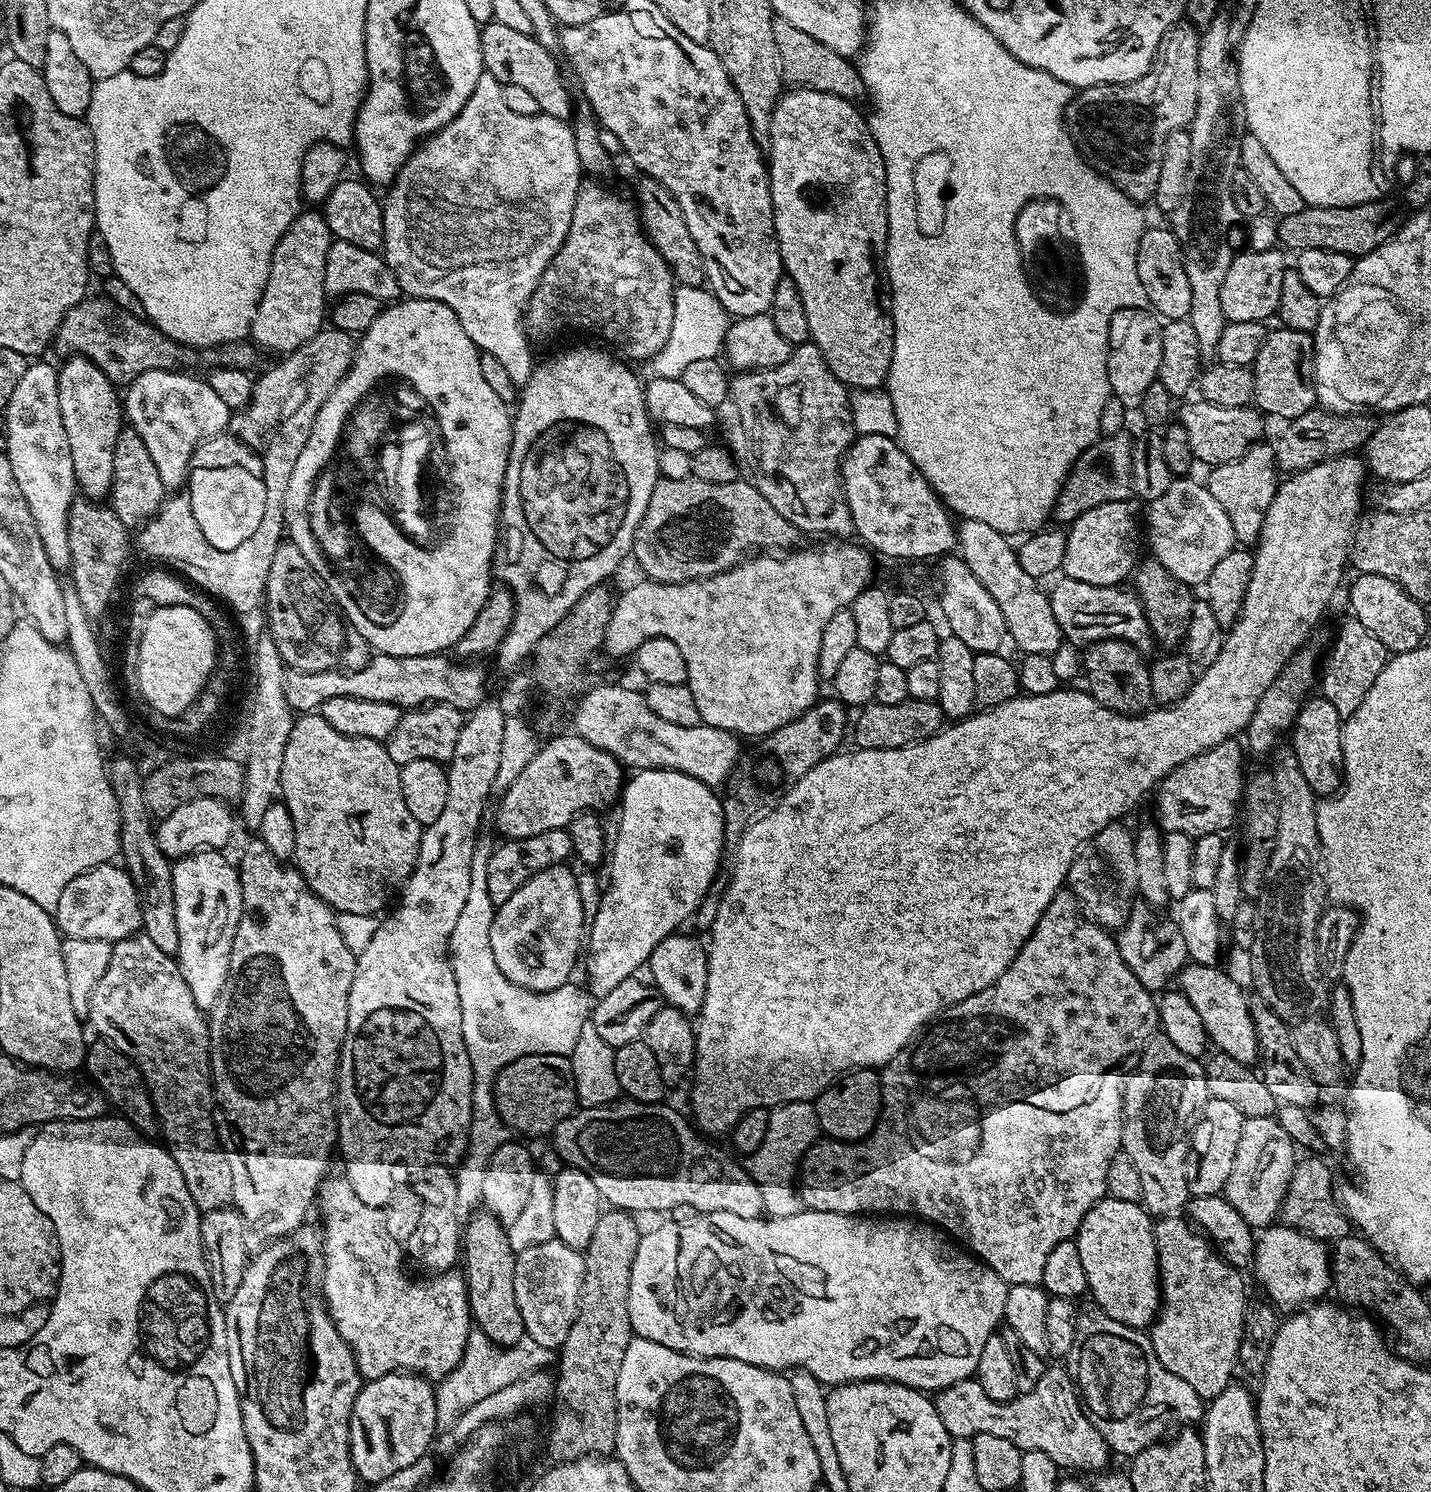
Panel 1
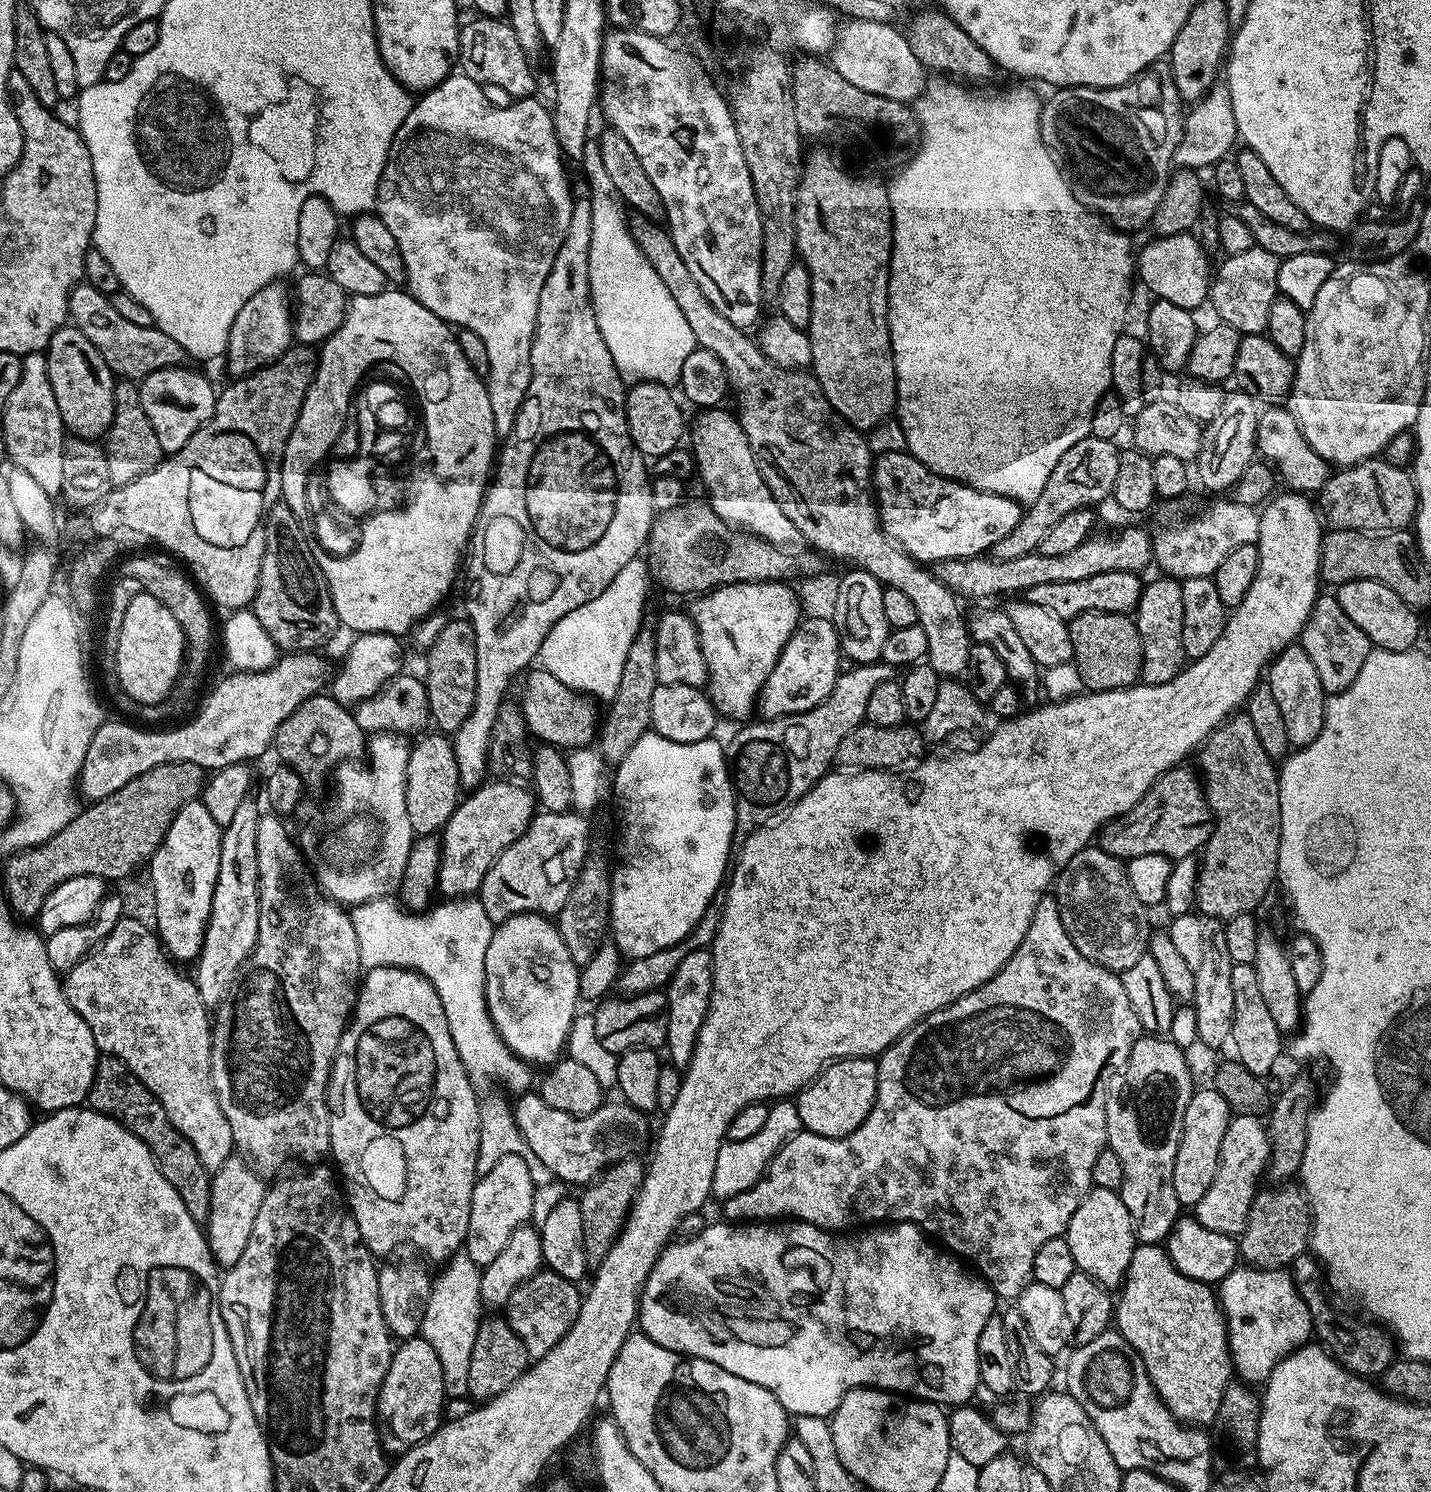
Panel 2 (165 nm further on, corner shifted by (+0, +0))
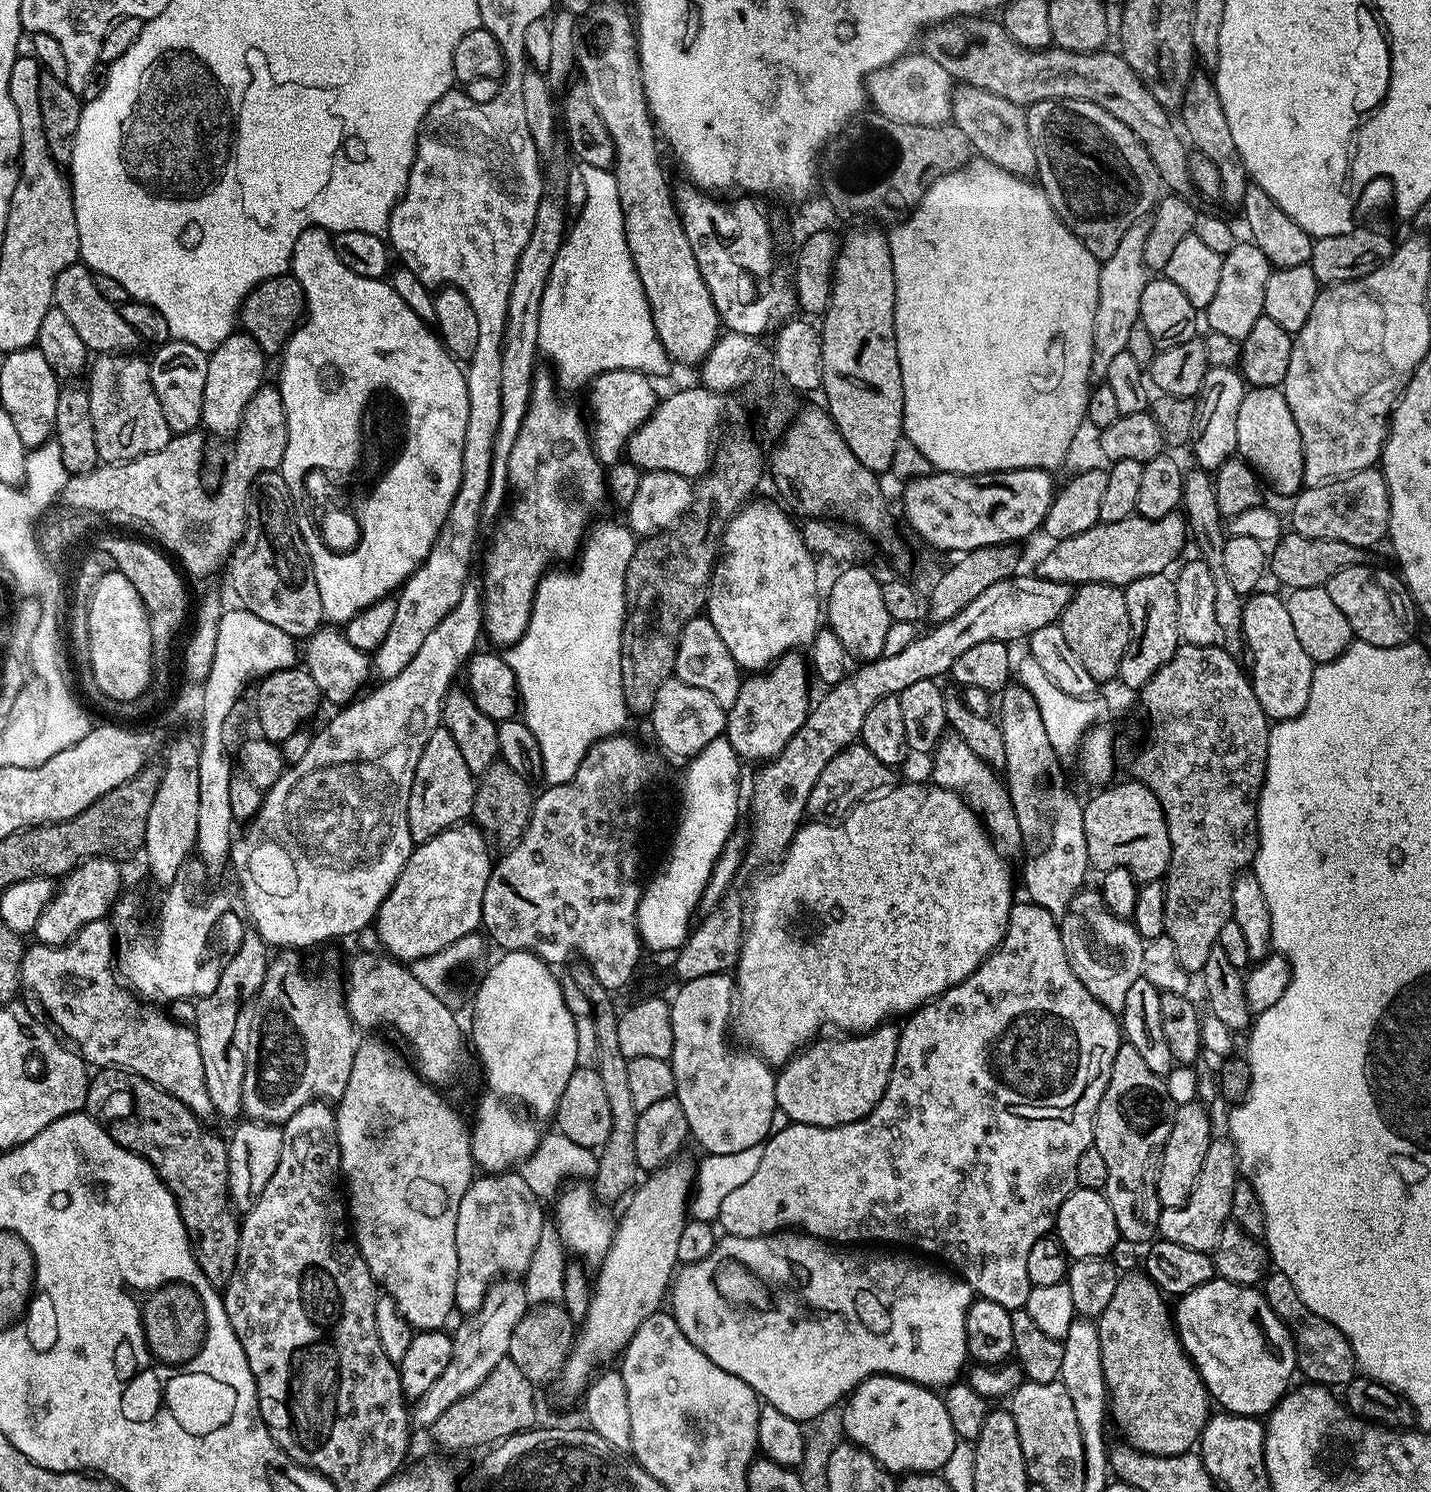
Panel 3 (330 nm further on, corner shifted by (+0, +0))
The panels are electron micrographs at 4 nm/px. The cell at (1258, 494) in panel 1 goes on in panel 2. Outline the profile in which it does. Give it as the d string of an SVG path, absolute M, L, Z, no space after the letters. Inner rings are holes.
M1232 390L1225 395L1224 405L1222 406L1222 414L1214 422L1211 429L1212 437L1203 441L1200 454L1194 464L1194 476L1200 479L1200 484L1210 491L1216 492L1212 494L1227 493L1238 482L1238 478L1242 478L1242 470L1246 470L1246 466L1250 466L1253 460L1257 459L1258 451L1256 446L1256 431L1258 430L1261 409L1258 407L1258 401L1255 396L1246 394L1239 390Z

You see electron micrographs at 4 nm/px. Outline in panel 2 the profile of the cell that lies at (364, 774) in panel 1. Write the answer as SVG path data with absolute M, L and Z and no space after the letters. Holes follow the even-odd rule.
M331 694L311 696L302 702L282 726L278 726L274 752L285 765L296 771L305 785L316 784L336 765L349 759L360 758L366 752L366 734L358 726L355 715Z

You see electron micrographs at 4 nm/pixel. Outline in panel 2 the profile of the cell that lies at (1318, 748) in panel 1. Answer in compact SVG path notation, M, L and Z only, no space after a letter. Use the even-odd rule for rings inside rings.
M1299 643L1289 644L1268 665L1266 683L1270 686L1270 694L1274 694L1274 699L1278 702L1289 745L1303 746L1314 742L1314 738L1322 734L1322 722L1326 718L1326 693L1322 678L1318 678L1318 670L1314 670L1314 662L1310 662L1310 654L1306 654Z

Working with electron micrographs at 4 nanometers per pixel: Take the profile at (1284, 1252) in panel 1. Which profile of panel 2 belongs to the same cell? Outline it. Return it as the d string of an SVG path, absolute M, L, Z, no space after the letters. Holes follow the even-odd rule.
M1237 1266L1220 1281L1218 1299L1228 1324L1228 1350L1232 1353L1232 1367L1235 1375L1249 1386L1263 1385L1280 1360L1285 1360L1313 1339L1310 1310L1306 1310L1306 1302L1302 1302L1300 1291L1294 1286L1291 1271L1284 1268Z

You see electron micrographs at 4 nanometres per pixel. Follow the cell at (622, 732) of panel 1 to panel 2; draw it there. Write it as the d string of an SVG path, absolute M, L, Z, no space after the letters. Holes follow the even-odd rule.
M543 670L531 672L523 677L524 685L521 686L518 697L520 712L528 723L529 733L535 739L537 736L537 741L561 750L589 747L598 732L598 716L596 720L595 710L588 705L591 703L573 688L567 688L562 682L558 682L558 678L554 678L550 673Z

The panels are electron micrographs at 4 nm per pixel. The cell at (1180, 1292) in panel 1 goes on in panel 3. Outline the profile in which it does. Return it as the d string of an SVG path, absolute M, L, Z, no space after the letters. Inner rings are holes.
M1147 1274L1140 1276L1120 1276L1118 1286L1114 1290L1114 1298L1110 1298L1110 1303L1106 1305L1106 1310L1096 1320L1096 1329L1098 1330L1098 1342L1102 1342L1102 1370L1104 1371L1104 1380L1108 1384L1108 1395L1110 1397L1110 1420L1116 1423L1118 1431L1124 1435L1123 1443L1129 1448L1134 1448L1138 1452L1145 1452L1151 1456L1181 1456L1183 1452L1193 1451L1197 1447L1202 1430L1206 1426L1210 1415L1210 1397L1198 1370L1192 1364L1192 1360L1184 1353L1184 1348L1180 1345L1180 1336L1176 1333L1173 1313L1170 1311L1169 1301L1165 1293L1150 1279Z

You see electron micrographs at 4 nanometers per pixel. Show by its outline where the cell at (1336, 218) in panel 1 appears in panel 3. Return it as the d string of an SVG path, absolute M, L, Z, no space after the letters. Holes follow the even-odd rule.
M978 16L946 20L927 29L922 36L922 51L949 72L953 81L990 90L990 94L998 94L1021 106L1043 100L1085 100L1102 106L1122 126L1130 126L1142 146L1146 146L1146 154L1154 162L1161 185L1169 193L1185 198L1193 195L1192 179L1188 176L1189 149L1177 125L1176 128L1172 125L1169 109L1161 106L1134 70L1130 70L1124 57L1115 51L1067 52L1053 46L1032 52L1018 46L1006 34L1003 23L995 24L992 18Z

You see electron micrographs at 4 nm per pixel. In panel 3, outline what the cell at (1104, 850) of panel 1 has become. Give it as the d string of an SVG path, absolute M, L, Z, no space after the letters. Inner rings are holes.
M1088 886L1072 899L1068 911L1059 917L1058 923L1066 958L1082 986L1086 986L1086 990L1106 1006L1106 1010L1123 1013L1126 994L1130 986L1142 978L1144 971L1142 954L1146 942L1132 921L1115 916L1099 891Z

